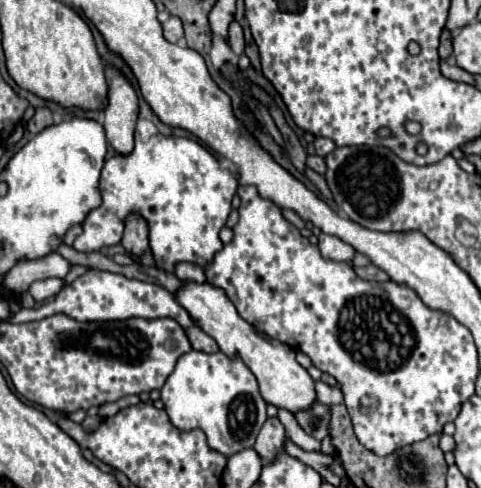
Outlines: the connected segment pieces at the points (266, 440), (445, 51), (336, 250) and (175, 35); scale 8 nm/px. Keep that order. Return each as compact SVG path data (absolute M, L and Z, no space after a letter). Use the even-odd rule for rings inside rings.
M268 419L256 439L256 453L260 453L262 461L268 463L268 461L276 461L276 457L280 457L280 453L284 453L284 441L286 441L286 435L284 435L284 427L278 419Z
M446 29L442 31L438 53L440 53L440 59L442 59L442 61L446 61L446 59L452 55L452 37L450 37L450 33L448 33Z
M320 233L318 235L318 247L322 257L326 259L334 259L334 261L352 261L356 251L352 249L352 245L344 243L342 239L338 239L336 235L328 235L328 233Z
M170 17L166 23L162 23L162 29L164 29L164 37L172 43L176 43L184 31L182 31L182 21L178 17Z

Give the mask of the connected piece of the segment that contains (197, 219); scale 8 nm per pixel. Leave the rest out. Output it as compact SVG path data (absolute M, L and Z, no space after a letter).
M136 133L130 153L116 153L106 159L100 177L102 205L84 219L82 235L76 237L72 247L88 253L118 245L128 213L140 213L148 221L150 249L158 269L174 273L174 267L182 261L204 267L224 247L218 233L232 211L236 189L238 181L222 171L218 159L198 141L154 135L148 143L142 143Z

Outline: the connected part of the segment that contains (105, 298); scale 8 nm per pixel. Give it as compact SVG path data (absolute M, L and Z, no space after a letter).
M88 269L74 283L62 287L60 293L52 301L40 305L38 309L22 307L16 313L12 313L8 317L8 321L10 323L26 323L26 321L38 321L38 319L44 319L44 317L50 317L56 313L64 313L76 321L120 321L120 319L130 319L130 317L142 317L142 319L170 317L170 319L176 319L184 327L184 331L188 333L188 339L196 351L204 351L204 353L218 351L216 341L194 323L194 319L188 315L188 311L164 287L136 281L136 279L126 279L124 275L116 275L116 273L108 273L108 271Z

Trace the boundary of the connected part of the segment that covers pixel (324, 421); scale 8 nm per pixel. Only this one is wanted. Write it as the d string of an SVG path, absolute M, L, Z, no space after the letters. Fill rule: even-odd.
M316 405L308 413L306 411L300 411L300 413L296 413L296 419L298 419L300 427L308 435L316 437L318 441L322 441L328 435L326 427L328 427L328 419L330 419L330 409L326 409L324 405Z

